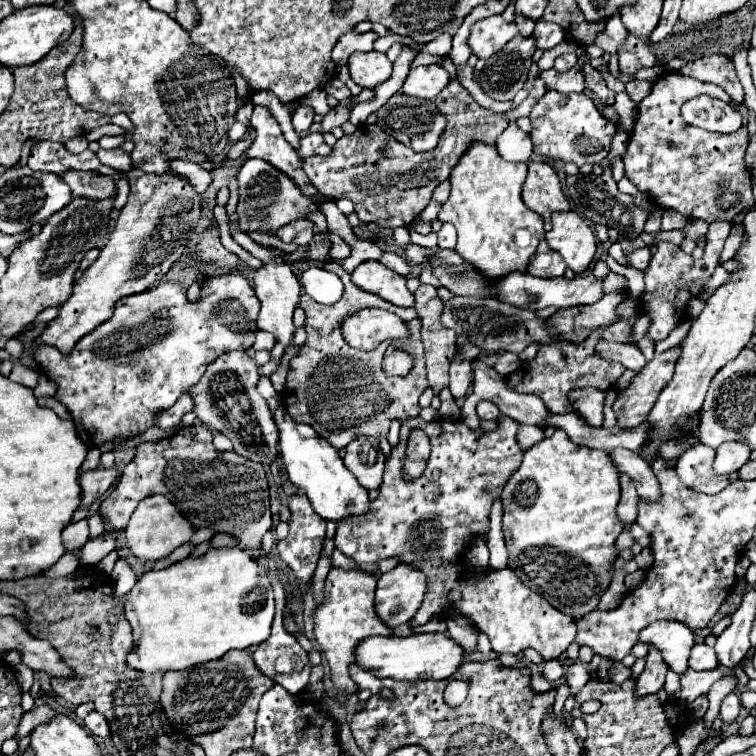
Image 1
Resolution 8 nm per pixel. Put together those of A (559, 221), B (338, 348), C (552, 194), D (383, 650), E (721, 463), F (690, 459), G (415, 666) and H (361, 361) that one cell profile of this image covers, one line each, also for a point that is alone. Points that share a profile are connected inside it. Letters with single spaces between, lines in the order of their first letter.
A
B H
C
D G
E
F

